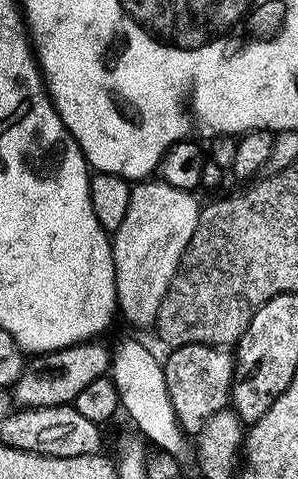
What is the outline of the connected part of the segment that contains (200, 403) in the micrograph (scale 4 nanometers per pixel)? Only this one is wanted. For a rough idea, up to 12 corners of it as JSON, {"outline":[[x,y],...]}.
{"outline":[[188,344],[163,360],[185,434],[230,403],[234,357]]}

